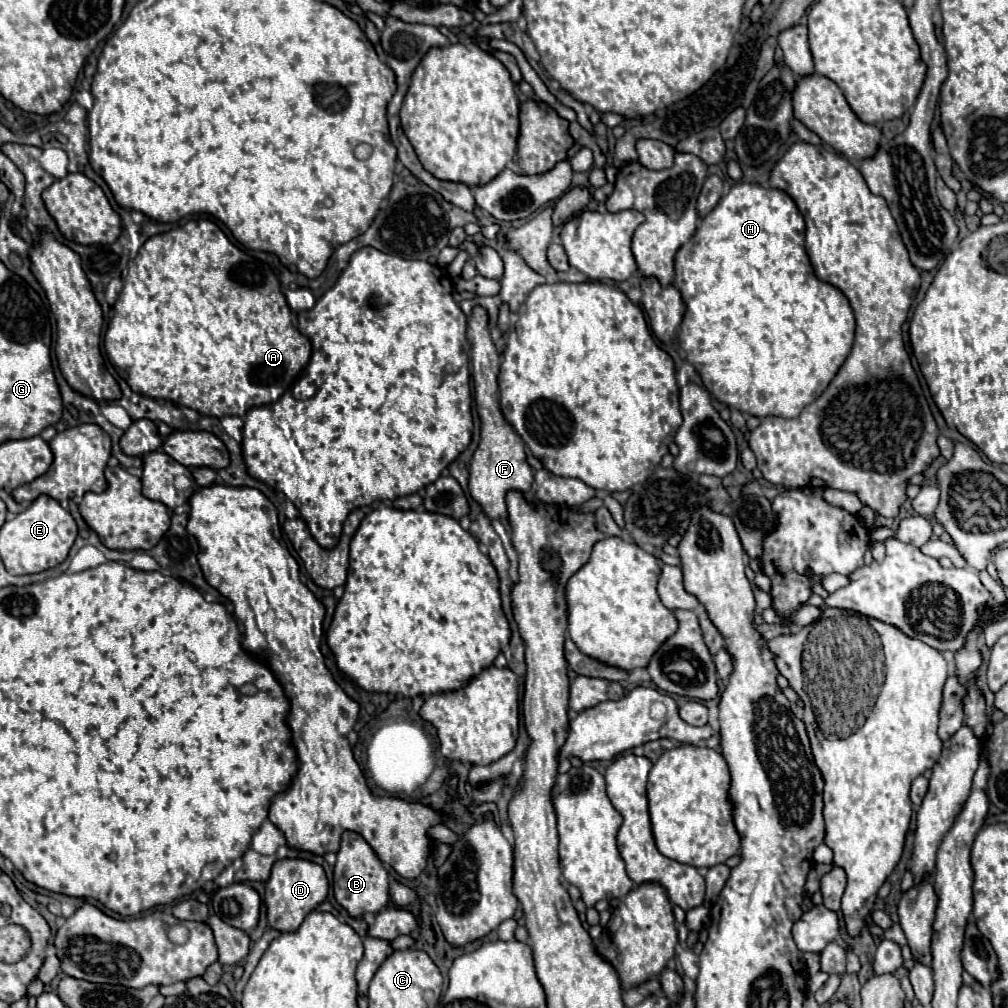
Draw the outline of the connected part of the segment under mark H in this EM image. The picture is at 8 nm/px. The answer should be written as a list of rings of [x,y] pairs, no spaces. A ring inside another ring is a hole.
[[[738,182],[732,186],[732,190],[720,198],[716,208],[702,220],[700,228],[692,236],[688,244],[684,244],[676,254],[676,278],[678,278],[678,290],[684,300],[684,316],[678,330],[678,340],[682,350],[686,352],[686,360],[696,368],[700,374],[706,390],[714,394],[720,402],[738,408],[740,412],[754,414],[754,416],[782,416],[782,418],[796,418],[804,406],[808,406],[812,400],[816,400],[826,386],[832,382],[840,366],[844,364],[846,356],[850,354],[852,342],[854,342],[854,314],[850,308],[848,298],[832,284],[822,282],[816,278],[812,264],[808,260],[808,254],[804,250],[804,218],[800,210],[796,208],[796,202],[778,188],[764,188],[758,184]]]

